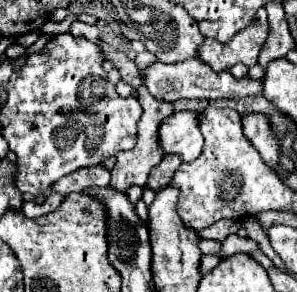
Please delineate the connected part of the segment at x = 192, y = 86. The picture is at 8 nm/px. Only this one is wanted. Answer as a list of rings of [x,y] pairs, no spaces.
[[[192,57],[174,65],[156,63],[146,69],[146,87],[156,99],[164,101],[176,101],[176,99],[236,99],[236,97],[248,97],[248,95],[260,95],[262,93],[262,81],[252,77],[236,79],[230,71],[214,73],[206,63]]]

